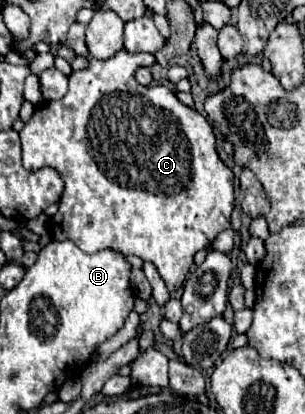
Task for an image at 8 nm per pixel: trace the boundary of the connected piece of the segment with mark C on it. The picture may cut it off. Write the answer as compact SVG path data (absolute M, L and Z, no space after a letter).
M75 21L71 27L69 27L69 33L67 33L67 41L63 43L65 47L69 47L71 51L75 51L75 55L81 55L89 61L89 65L83 69L83 71L75 71L69 75L69 91L63 99L59 101L45 101L43 107L39 105L33 113L33 117L29 119L29 123L21 129L21 149L23 149L23 167L25 169L41 169L45 165L57 169L65 181L65 191L63 191L63 197L59 201L59 213L57 213L57 219L59 219L59 233L53 233L55 239L69 239L73 241L79 249L83 249L85 253L97 253L101 249L113 249L113 251L119 251L123 255L137 255L141 257L143 261L151 261L163 283L167 285L169 291L175 291L181 287L181 283L185 281L185 275L193 263L193 257L199 249L203 249L209 241L213 241L213 237L223 231L223 229L229 229L229 217L231 217L231 211L233 211L233 171L221 161L219 153L217 153L217 147L215 147L215 133L213 133L213 127L209 125L209 121L199 115L197 111L193 111L191 107L183 105L175 93L171 93L167 87L143 87L135 81L135 71L141 67L141 65L153 65L155 63L155 57L151 53L129 53L127 49L121 49L117 51L113 57L109 57L107 61L101 61L101 59L95 59L91 53L89 53L89 47L87 47L87 41L85 41L85 31L87 31L87 25Z

